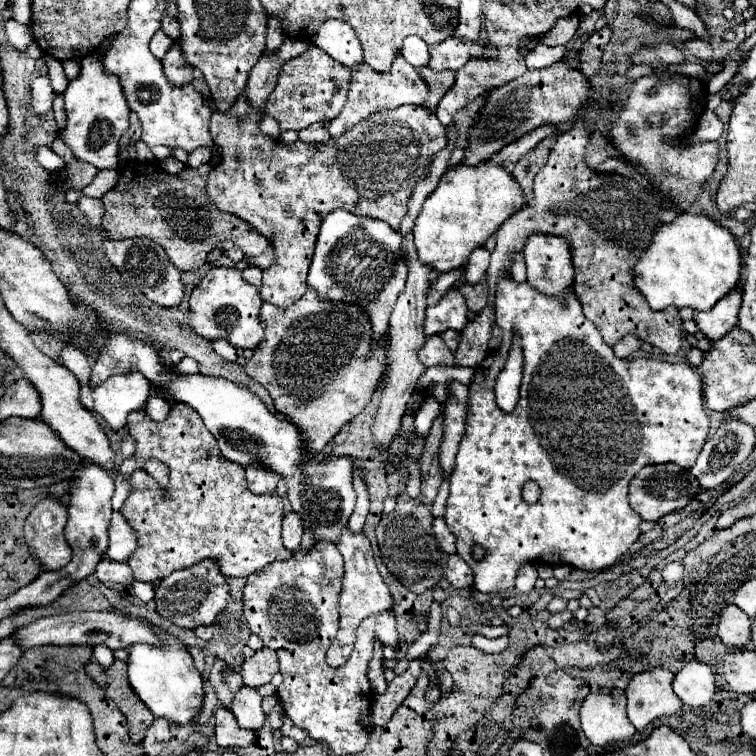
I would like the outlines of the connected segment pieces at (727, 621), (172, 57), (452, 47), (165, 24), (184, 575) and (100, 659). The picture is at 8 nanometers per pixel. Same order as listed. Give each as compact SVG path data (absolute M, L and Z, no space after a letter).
M728 604L720 612L718 634L724 634L724 644L744 648L750 640L750 618L734 604Z
M172 46L168 50L168 56L162 58L162 66L164 66L164 74L172 84L192 82L192 66L184 60L180 46Z
M448 38L440 44L428 46L428 52L430 52L430 60L428 60L426 66L434 72L458 70L470 60L468 46L458 38Z
M164 16L164 18L162 18L162 30L164 30L166 36L170 36L174 42L180 40L180 24L178 24L176 18Z
M202 560L194 566L172 572L168 578L160 582L154 598L156 612L162 618L168 618L172 624L190 630L194 630L196 626L212 624L218 612L226 608L228 600L230 600L230 586L226 582L226 576L220 572L220 566L214 560Z
M96 646L92 656L94 656L94 660L96 660L98 664L102 664L102 666L110 666L110 664L114 662L114 658L112 658L112 650L106 648L106 646Z

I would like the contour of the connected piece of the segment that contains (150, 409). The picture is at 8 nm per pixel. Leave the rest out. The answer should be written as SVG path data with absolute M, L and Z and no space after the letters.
M150 396L150 400L144 404L144 410L146 410L146 414L152 418L152 420L160 420L160 418L164 418L164 414L168 414L168 410L170 410L170 404L166 402L166 400L162 400L160 396Z

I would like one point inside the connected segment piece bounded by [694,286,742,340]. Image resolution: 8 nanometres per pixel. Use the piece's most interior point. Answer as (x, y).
(715, 323)

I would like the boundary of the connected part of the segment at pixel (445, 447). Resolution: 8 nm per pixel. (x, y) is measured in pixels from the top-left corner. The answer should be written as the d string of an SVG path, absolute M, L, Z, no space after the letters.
M454 380L452 392L446 404L446 420L444 420L444 440L440 446L440 465L444 478L449 477L455 467L459 443L465 432L466 410L468 410L468 386Z

